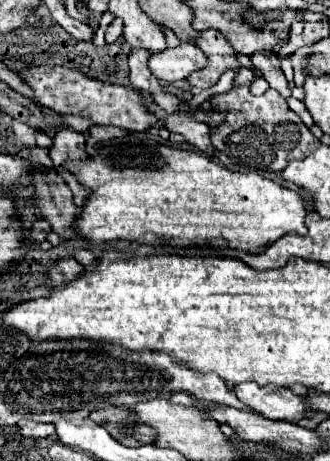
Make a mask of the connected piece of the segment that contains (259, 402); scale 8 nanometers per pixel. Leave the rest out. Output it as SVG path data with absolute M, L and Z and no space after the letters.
M243 382L243 386L235 386L233 392L243 404L247 404L251 410L255 410L257 414L261 414L263 418L269 418L269 420L291 422L291 420L299 420L299 418L305 418L311 414L307 400L303 396L293 394L289 388L279 388L279 386L261 388L261 386L255 386L255 382Z

